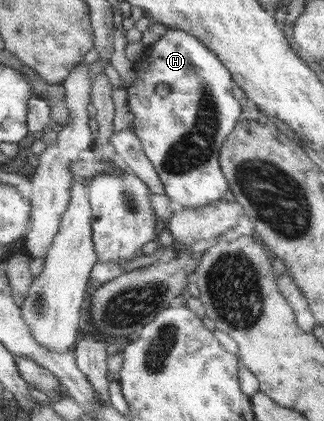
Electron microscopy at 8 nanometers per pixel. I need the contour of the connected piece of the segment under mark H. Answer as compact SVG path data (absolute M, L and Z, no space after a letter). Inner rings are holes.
M177 27L166 28L164 35L162 35L154 44L146 46L146 51L147 53L144 57L136 62L139 73L137 81L135 81L135 83L129 88L126 87L126 101L130 107L130 112L134 117L132 128L141 139L144 153L150 158L150 161L152 161L156 168L156 172L160 175L160 178L164 183L166 194L171 197L171 200L178 209L200 208L212 204L213 202L218 202L218 200L222 200L224 195L226 195L226 191L231 190L228 180L221 168L221 147L224 145L224 142L227 140L230 133L232 133L232 130L238 125L240 115L244 113L244 111L242 111L242 105L238 102L239 100L232 95L232 89L237 86L237 83L233 80L233 75L229 68L226 67L225 63L222 63L222 60L216 55L216 53L210 51L210 48L206 47L206 44L202 43L202 40L199 40L196 36L188 34L187 31L182 31ZM157 83L169 84L168 89L170 89L170 91L166 96L163 97L162 95L158 95L158 91L156 91Z

